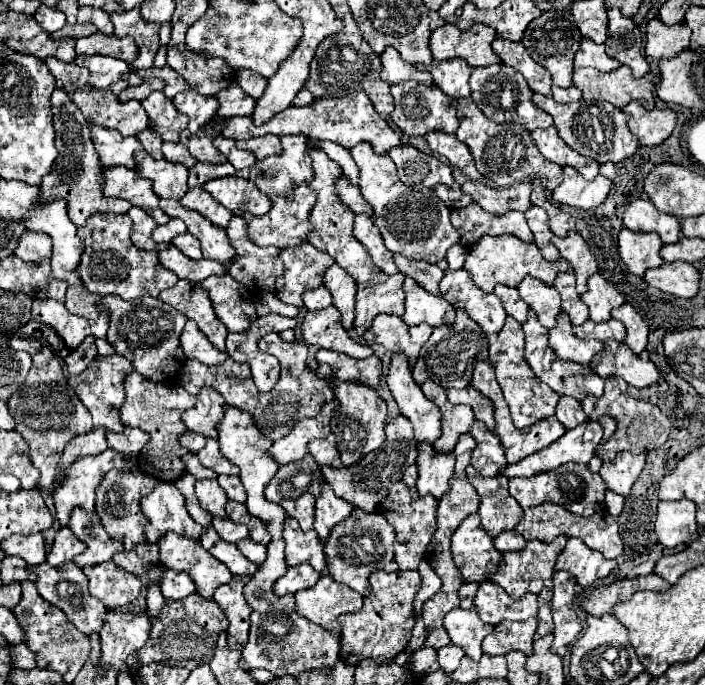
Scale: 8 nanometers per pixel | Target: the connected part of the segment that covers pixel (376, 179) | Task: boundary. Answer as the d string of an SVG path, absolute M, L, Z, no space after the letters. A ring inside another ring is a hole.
M359 142L351 148L351 156L359 166L359 188L363 198L371 204L375 226L381 230L385 246L391 252L405 254L407 258L427 260L437 264L445 258L447 250L459 242L459 232L449 222L449 208L435 196L433 188L405 186L395 170L395 164L387 154L377 154L367 142Z

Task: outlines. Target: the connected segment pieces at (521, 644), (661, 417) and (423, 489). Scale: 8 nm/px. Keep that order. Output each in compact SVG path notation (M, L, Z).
M529 618L523 622L501 622L493 628L493 632L489 636L485 636L483 640L483 652L489 656L499 656L499 654L507 654L511 650L519 650L525 656L533 654L533 634L535 634L535 626L537 620Z
M605 382L605 392L603 396L585 396L581 400L583 404L583 410L589 418L597 420L601 414L609 414L617 420L617 432L609 438L607 444L599 444L597 446L597 452L603 456L603 460L611 460L619 450L631 450L631 452L649 452L653 448L659 448L661 444L667 442L669 438L669 432L673 428L673 422L667 414L663 414L657 406L653 404L635 404L637 398L629 396L629 394L621 394L619 392L619 386L613 386L613 382Z
M421 442L417 444L417 492L421 496L433 494L437 500L449 490L449 478L453 474L455 454L453 452L437 452L433 444Z

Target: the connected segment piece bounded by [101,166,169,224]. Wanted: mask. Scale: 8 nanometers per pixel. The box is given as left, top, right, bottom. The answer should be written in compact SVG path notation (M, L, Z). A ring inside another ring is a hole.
M125 166L103 168L101 174L103 174L103 190L107 196L123 198L143 210L157 210L157 214L153 216L157 224L169 222L169 216L159 208L159 198L155 198L151 182L139 178L133 170Z

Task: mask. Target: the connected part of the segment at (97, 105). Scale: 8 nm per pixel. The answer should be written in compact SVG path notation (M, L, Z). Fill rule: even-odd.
M93 86L79 88L71 98L89 122L119 130L123 136L135 136L149 126L149 118L139 100L129 100L123 104L109 90L99 90Z

